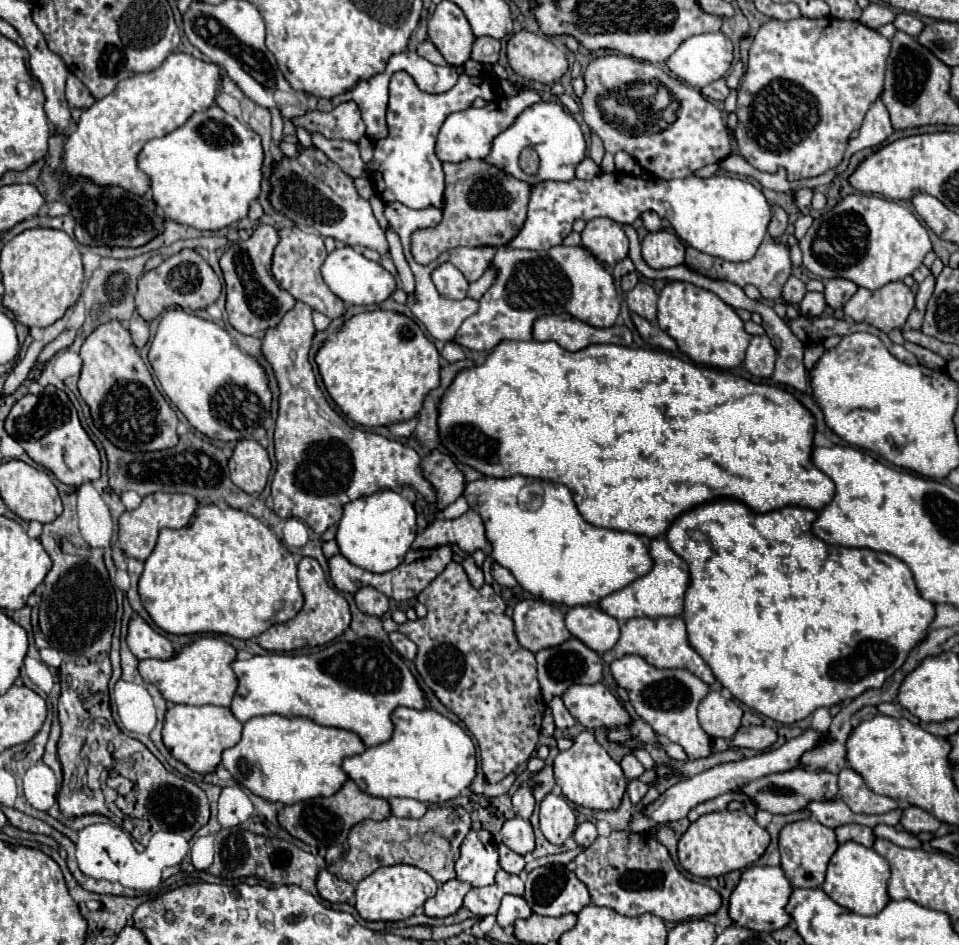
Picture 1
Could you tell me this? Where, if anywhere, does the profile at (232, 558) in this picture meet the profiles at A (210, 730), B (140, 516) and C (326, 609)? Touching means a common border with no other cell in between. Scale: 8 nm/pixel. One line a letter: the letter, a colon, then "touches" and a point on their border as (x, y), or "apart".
A: apart
B: touches (170, 528)
C: touches (301, 607)

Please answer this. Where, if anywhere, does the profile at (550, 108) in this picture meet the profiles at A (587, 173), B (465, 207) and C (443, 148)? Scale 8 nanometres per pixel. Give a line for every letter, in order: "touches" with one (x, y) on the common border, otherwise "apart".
A: touches (577, 165)
B: touches (507, 173)
C: touches (510, 126)

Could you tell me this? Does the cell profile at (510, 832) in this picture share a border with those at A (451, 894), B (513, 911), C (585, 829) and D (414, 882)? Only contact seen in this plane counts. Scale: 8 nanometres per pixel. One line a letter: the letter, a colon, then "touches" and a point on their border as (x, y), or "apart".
A: apart
B: apart
C: apart
D: apart

